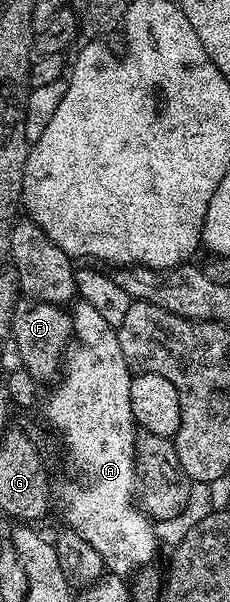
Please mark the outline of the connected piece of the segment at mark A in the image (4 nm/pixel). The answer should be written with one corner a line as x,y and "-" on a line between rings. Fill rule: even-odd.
77,302
71,308
74,342
67,348
62,360
62,374
56,388
43,400
44,415
50,426
64,434
64,451
68,459
76,463
77,479
55,484
54,507
64,518
63,526
78,534
98,551
105,568
113,575
128,577
131,571
144,567
156,555
156,531
153,520
140,510
138,480
136,478
136,418
130,409
130,381
133,372
122,357
122,345
118,345
116,328
108,326
91,305

